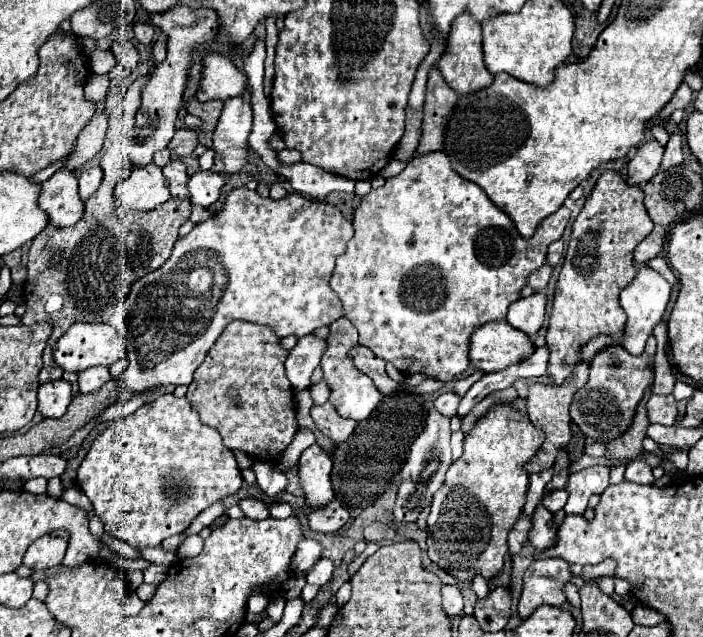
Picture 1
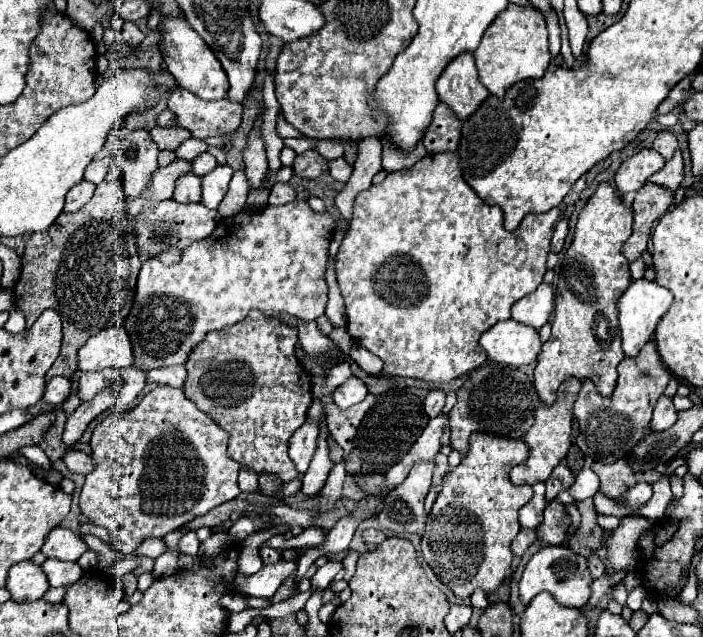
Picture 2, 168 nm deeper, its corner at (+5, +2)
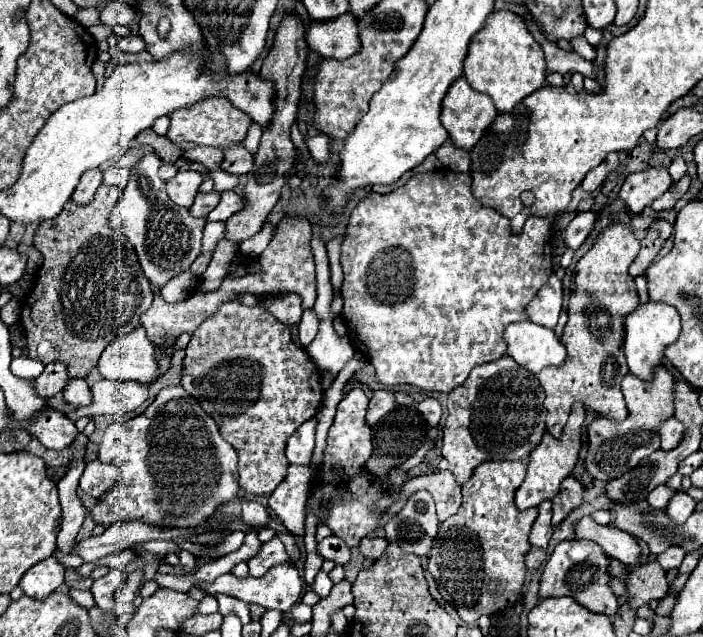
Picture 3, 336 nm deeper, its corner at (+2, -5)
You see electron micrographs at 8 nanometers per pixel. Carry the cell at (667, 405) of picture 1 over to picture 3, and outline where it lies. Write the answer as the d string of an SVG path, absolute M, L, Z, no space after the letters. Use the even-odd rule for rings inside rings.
M670 417L670 421L664 421L664 425L660 425L660 439L662 439L660 449L662 451L672 451L674 447L678 447L682 437L684 437L684 425L676 417Z

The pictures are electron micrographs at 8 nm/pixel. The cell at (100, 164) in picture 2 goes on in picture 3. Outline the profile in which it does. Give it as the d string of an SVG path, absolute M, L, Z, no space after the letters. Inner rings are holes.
M112 165L110 169L104 171L104 183L106 185L116 185L116 187L120 187L124 191L128 181L130 181L130 169L128 167Z

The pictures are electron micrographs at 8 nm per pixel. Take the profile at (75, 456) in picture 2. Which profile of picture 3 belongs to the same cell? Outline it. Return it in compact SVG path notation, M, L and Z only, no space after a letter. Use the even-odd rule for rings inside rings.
M92 461L86 465L84 475L80 479L80 489L94 499L104 497L106 491L116 487L122 481L122 473L114 465L106 465L102 461Z

